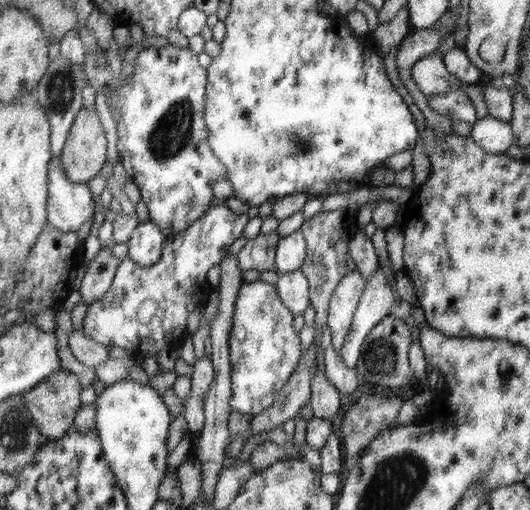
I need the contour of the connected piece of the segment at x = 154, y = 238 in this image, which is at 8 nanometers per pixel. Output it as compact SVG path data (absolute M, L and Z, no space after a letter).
M139 223L126 243L129 251L127 257L139 262L141 266L154 265L161 258L165 240L166 235L155 223Z

